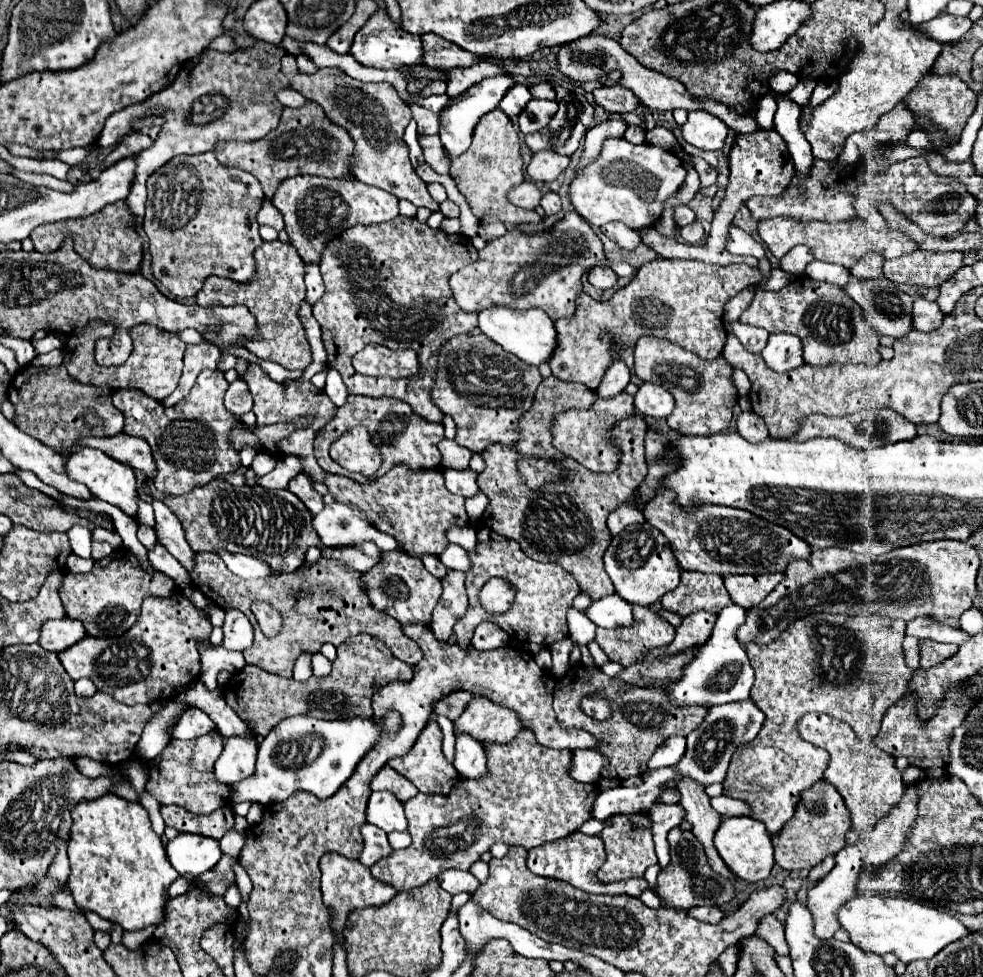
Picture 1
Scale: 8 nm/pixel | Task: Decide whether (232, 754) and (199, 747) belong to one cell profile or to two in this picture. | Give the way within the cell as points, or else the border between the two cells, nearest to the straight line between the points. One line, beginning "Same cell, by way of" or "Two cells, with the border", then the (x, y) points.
Two cells, with the border (225, 739), (224, 749), (218, 760), (216, 760), (214, 770), (215, 777), (222, 784), (227, 784), (231, 787)

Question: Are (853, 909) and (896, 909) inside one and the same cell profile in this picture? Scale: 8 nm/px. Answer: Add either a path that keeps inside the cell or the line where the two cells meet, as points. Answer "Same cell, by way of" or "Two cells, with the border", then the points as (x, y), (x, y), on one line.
Same cell, by way of (875, 910)

